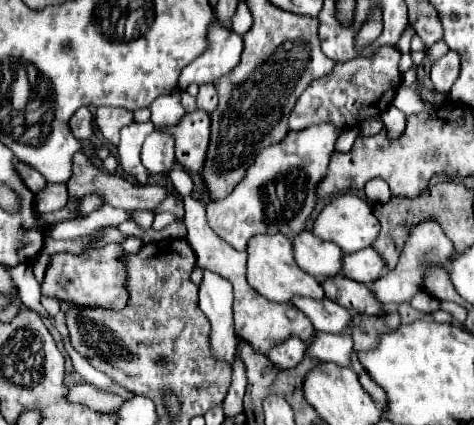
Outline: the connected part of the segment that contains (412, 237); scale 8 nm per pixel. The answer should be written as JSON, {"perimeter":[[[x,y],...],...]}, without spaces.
{"perimeter":[[[425,219],[425,221],[417,223],[415,229],[411,229],[407,233],[407,241],[405,241],[405,247],[401,251],[397,267],[383,273],[379,277],[379,281],[373,283],[373,295],[381,301],[381,305],[385,309],[395,307],[403,301],[409,301],[417,291],[421,291],[421,279],[423,279],[425,265],[427,263],[443,265],[445,261],[451,259],[451,255],[453,255],[453,243],[447,239],[447,235],[443,231],[439,231],[439,223],[435,219]]]}

